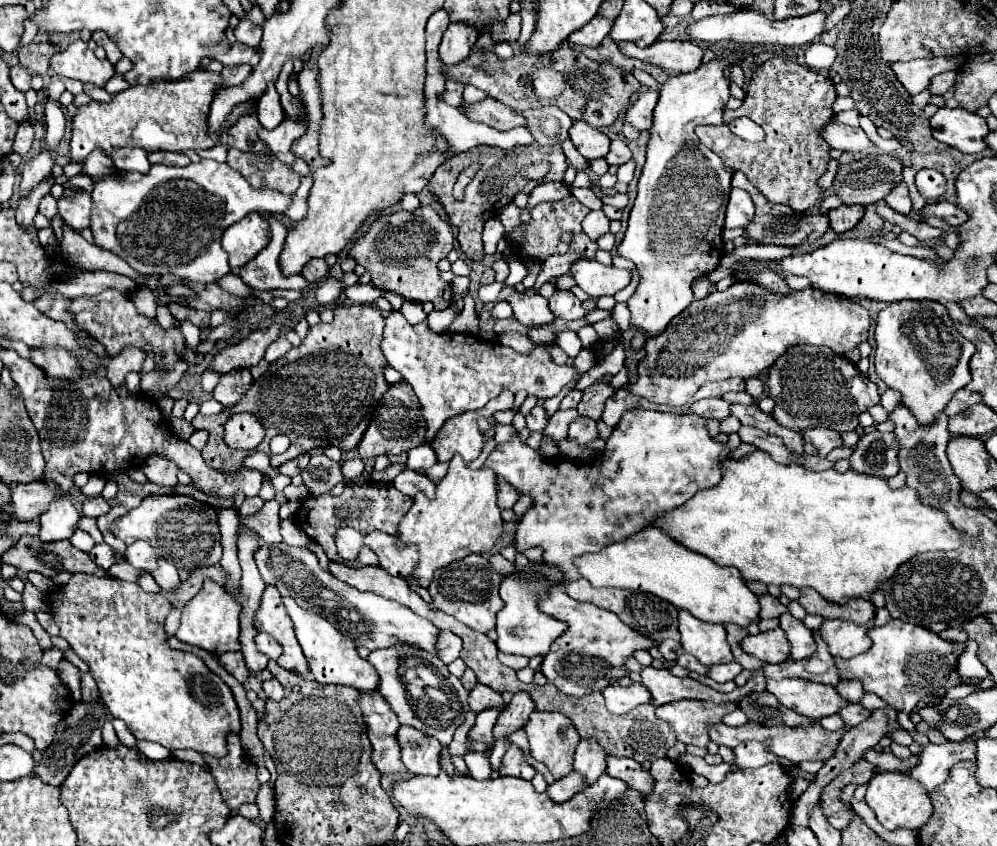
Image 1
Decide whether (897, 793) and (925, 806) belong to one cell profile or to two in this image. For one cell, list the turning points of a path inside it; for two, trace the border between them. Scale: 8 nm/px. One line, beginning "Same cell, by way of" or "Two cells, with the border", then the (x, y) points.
Same cell, by way of (908, 801)

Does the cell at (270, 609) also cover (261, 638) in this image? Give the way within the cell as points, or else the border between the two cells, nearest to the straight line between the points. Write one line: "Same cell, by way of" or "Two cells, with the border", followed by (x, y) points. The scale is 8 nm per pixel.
Two cells, with the border (259, 632), (270, 634), (282, 646), (283, 653), (277, 660)

